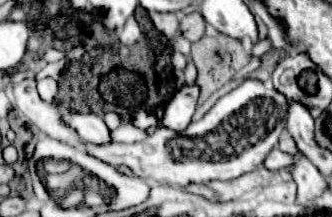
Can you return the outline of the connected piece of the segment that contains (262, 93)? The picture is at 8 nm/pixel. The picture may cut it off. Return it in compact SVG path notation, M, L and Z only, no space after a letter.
M246 79L240 87L230 91L226 97L222 97L210 113L206 113L200 121L190 123L188 129L184 131L170 131L170 129L156 129L148 139L132 145L92 145L86 143L86 149L96 155L98 159L110 163L110 165L128 165L134 175L146 179L146 181L158 181L158 183L168 183L168 185L178 185L186 187L190 183L208 183L208 181L230 181L238 179L244 173L260 167L260 161L270 153L270 149L278 143L284 127L286 127L286 97L278 93L276 89L268 89L262 81L256 79Z

